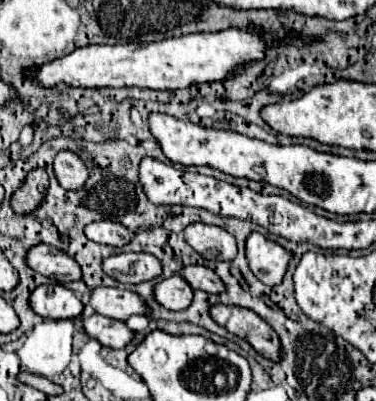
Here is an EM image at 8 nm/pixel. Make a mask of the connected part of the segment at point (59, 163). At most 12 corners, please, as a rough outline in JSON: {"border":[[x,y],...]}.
{"border":[[60,151],[54,175],[66,191],[86,183],[88,169],[78,155]]}

